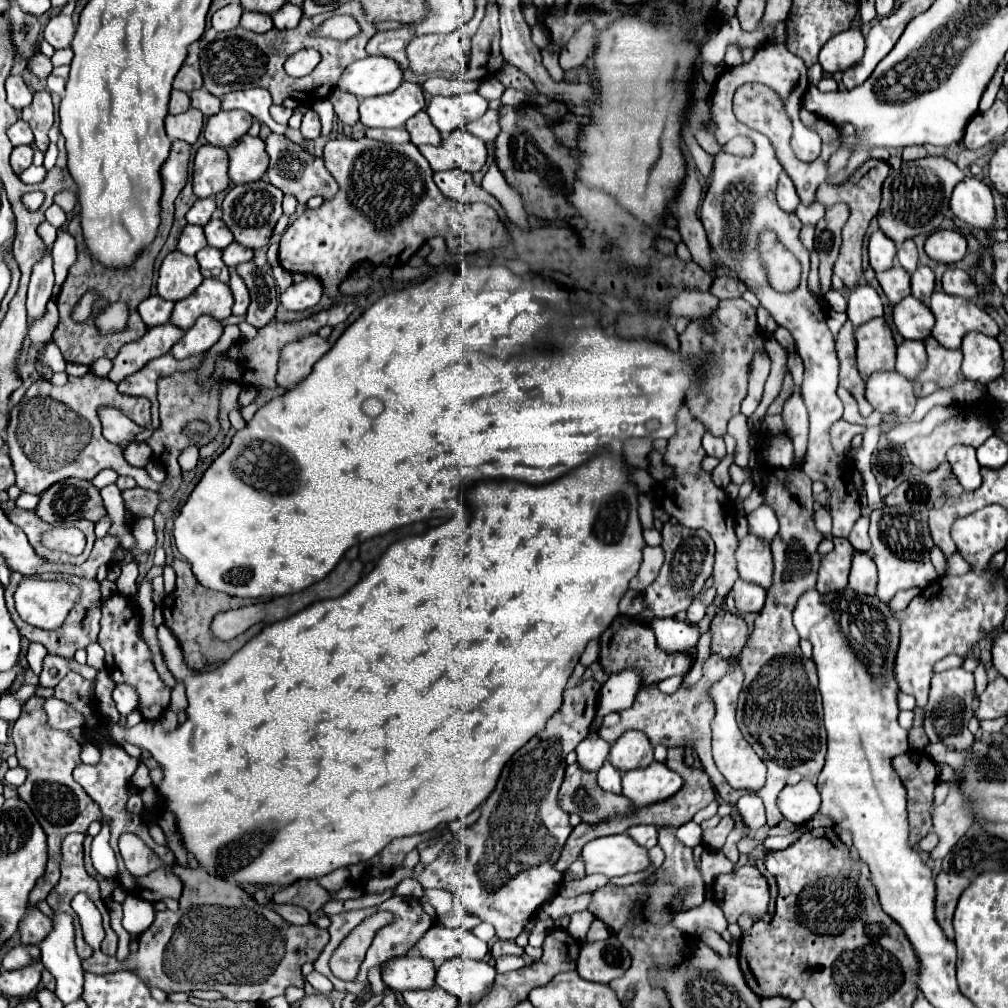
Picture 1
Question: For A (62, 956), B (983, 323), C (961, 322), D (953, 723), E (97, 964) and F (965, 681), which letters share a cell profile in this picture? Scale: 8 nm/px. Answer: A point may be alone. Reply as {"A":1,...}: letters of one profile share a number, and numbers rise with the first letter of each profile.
{"A":1,"B":2,"C":2,"D":3,"E":4,"F":3}

